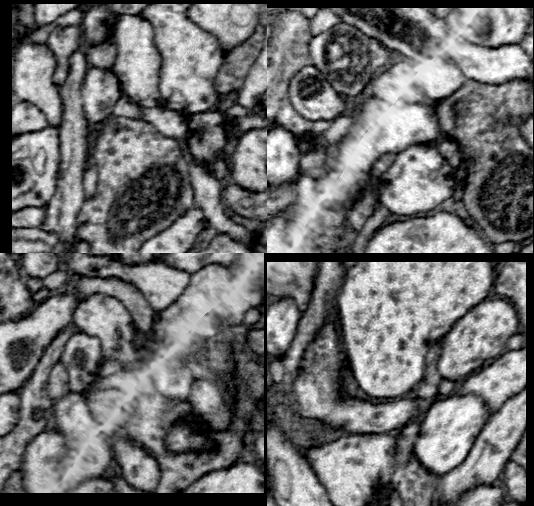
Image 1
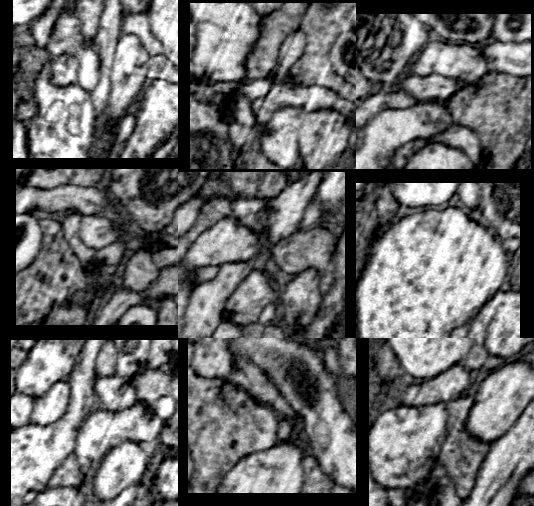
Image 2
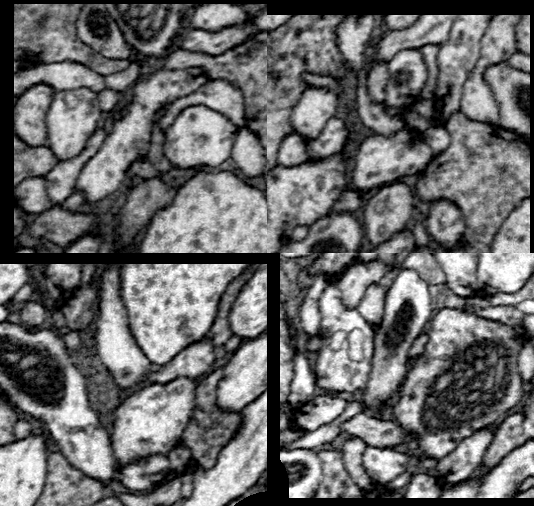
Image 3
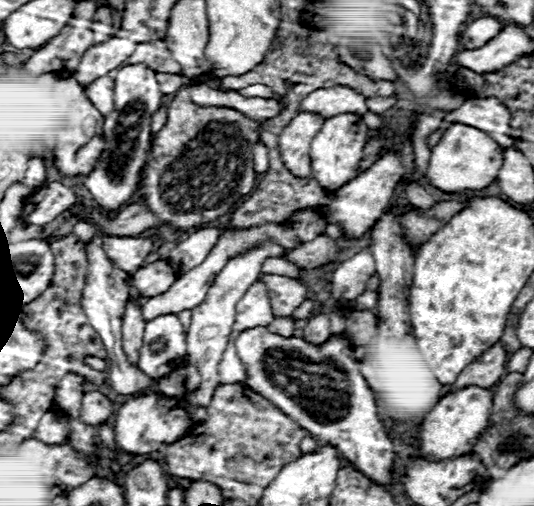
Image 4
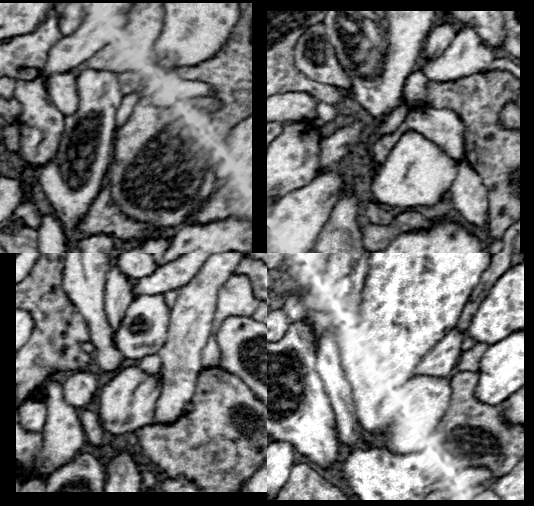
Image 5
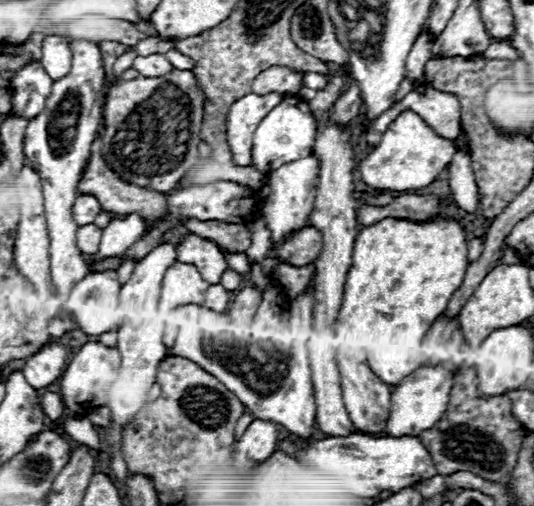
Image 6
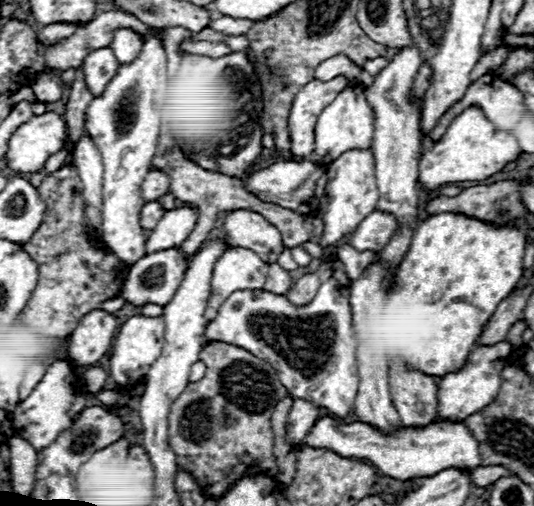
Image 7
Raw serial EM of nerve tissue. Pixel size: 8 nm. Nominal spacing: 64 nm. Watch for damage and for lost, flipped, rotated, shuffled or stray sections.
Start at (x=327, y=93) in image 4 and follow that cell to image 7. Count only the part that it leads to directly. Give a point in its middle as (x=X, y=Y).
(x=339, y=65)

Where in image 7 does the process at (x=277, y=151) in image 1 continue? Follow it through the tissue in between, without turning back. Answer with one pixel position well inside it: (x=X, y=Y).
(x=349, y=123)

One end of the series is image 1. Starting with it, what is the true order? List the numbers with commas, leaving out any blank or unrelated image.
1, 2, 3, 4, 5, 6, 7

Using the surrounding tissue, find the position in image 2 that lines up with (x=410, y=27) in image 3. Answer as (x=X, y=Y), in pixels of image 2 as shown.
(x=145, y=279)

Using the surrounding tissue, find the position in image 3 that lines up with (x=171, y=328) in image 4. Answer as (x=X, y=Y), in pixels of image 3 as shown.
(x=415, y=58)

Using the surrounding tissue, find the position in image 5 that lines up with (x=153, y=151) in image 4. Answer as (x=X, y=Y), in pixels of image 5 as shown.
(x=113, y=152)

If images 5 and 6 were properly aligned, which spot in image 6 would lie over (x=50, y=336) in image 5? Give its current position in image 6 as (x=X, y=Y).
(x=13, y=314)

